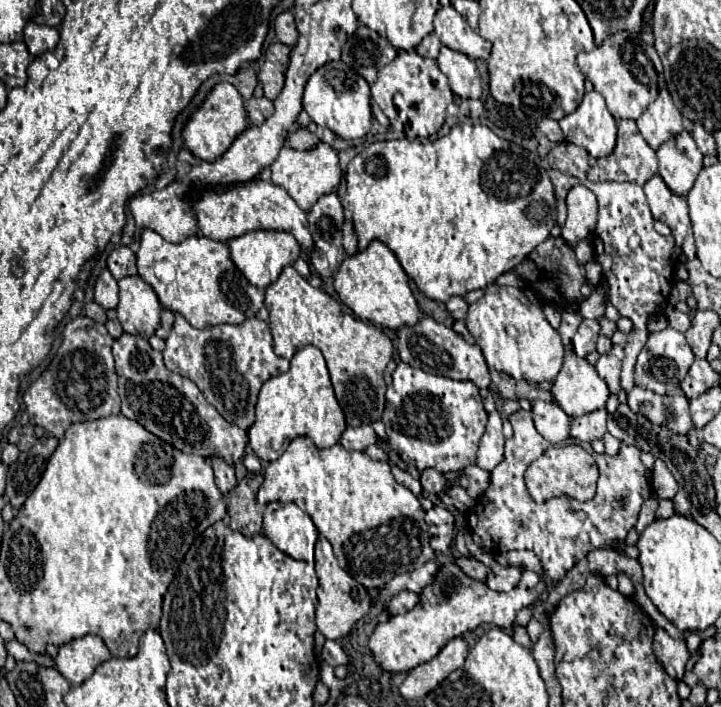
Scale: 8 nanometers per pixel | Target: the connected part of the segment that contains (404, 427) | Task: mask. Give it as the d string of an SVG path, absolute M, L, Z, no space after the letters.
M399 363L393 373L393 383L387 387L383 423L389 447L397 451L407 465L415 465L417 471L433 467L439 473L447 473L461 471L475 463L487 413L479 389L471 381L453 381Z

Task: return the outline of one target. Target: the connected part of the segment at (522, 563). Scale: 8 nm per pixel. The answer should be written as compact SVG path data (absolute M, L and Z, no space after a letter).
M507 551L497 557L499 565L515 565L515 567L527 567L529 571L535 571L543 575L543 567L539 557L533 551Z

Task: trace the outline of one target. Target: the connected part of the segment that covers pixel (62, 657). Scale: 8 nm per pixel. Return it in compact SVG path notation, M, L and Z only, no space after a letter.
M85 635L67 645L61 645L55 663L59 673L71 685L81 685L93 675L97 665L101 665L107 659L111 659L111 653L105 647L103 639L97 635Z

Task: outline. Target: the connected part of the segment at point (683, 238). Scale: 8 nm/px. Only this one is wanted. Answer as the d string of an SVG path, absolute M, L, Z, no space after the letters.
M659 175L651 177L645 183L645 195L653 217L671 229L675 245L681 249L677 261L685 263L689 259L695 259L695 239L693 239L687 201L669 191L669 187Z

